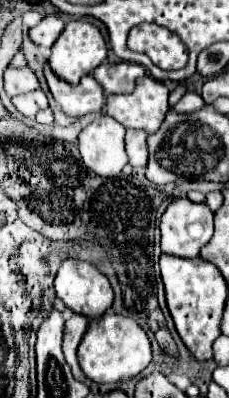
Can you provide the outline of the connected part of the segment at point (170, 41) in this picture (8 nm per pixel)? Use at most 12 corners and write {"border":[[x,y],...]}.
{"border":[[141,23],[127,47],[155,55],[181,51],[181,39],[165,27]]}

